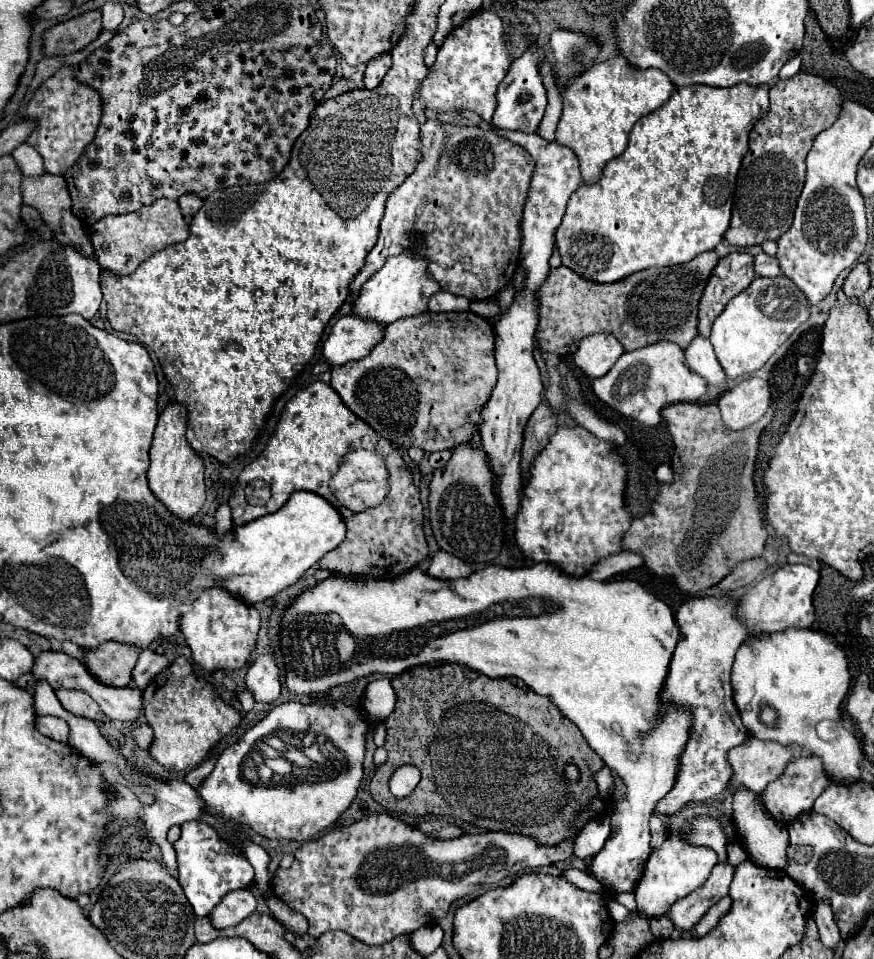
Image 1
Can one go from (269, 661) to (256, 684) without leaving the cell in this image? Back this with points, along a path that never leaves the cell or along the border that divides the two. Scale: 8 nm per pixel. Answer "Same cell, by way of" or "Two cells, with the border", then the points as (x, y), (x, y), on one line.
Same cell, by way of (259, 664)

